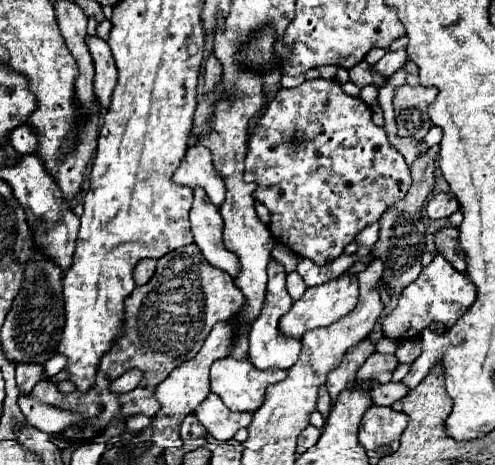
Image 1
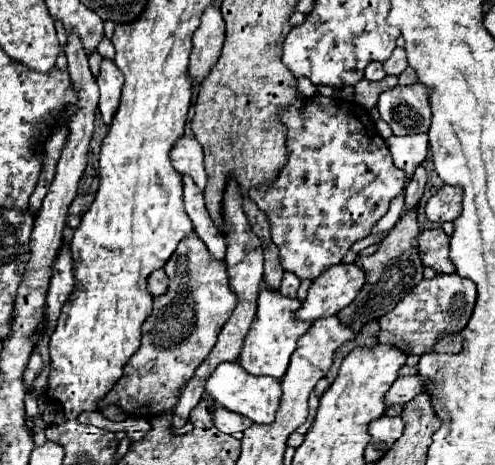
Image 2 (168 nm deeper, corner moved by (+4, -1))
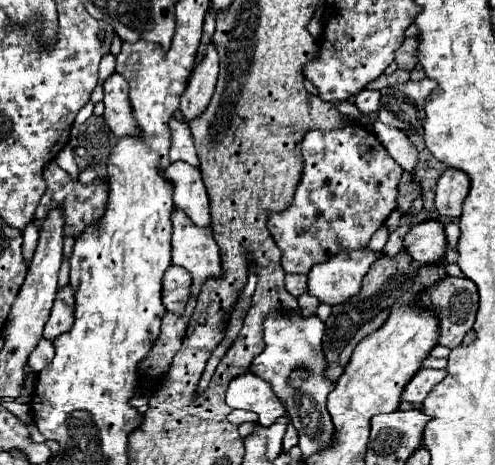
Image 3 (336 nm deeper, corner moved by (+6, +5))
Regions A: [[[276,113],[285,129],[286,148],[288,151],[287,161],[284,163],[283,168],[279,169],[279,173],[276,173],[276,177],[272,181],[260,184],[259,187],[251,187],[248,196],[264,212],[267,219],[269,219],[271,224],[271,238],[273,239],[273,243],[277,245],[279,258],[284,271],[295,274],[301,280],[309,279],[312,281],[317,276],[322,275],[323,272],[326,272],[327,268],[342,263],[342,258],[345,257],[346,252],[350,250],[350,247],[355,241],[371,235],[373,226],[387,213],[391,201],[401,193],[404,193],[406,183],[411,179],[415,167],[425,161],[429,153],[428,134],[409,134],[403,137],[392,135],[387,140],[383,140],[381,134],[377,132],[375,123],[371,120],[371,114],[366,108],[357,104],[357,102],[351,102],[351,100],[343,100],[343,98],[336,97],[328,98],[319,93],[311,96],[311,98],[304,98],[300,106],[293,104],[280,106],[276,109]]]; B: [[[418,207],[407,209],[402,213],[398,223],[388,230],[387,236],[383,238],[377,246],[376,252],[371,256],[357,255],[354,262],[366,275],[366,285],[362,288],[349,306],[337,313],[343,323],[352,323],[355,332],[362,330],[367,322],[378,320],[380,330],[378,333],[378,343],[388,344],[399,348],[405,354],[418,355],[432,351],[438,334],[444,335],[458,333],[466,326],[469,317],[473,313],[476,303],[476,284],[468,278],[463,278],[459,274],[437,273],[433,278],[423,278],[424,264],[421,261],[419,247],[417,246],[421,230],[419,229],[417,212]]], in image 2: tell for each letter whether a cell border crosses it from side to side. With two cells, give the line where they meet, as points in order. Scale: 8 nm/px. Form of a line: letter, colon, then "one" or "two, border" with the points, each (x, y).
A: two, border (386, 140), (386, 147), (390, 152), (391, 159), (405, 174), (407, 180)
B: two, border (422, 277), (393, 307), (376, 318)

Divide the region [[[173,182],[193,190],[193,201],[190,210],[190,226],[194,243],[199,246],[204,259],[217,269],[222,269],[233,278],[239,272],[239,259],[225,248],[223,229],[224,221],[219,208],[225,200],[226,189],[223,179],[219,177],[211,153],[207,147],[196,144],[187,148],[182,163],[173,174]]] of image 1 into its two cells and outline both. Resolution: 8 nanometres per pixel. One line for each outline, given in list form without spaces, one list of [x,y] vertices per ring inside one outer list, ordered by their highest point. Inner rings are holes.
[[[196,144],[187,148],[182,163],[173,174],[173,182],[192,190],[202,187],[217,208],[225,200],[226,189],[219,177],[207,147]]]
[[[202,187],[193,190],[190,226],[194,243],[199,246],[204,259],[233,278],[239,272],[239,259],[225,248],[222,215]]]

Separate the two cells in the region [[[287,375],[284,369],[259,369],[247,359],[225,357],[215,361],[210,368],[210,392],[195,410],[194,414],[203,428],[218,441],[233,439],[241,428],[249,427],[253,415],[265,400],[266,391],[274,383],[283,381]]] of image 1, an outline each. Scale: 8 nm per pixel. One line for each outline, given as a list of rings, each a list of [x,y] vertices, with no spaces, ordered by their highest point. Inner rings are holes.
[[[225,357],[215,361],[210,368],[210,392],[215,393],[232,412],[255,413],[265,400],[266,391],[274,383],[283,381],[287,375],[284,369],[259,369],[247,359]]]
[[[212,392],[197,406],[194,414],[203,428],[221,442],[233,439],[239,429],[249,427],[253,418],[248,412],[230,411],[221,398]]]

